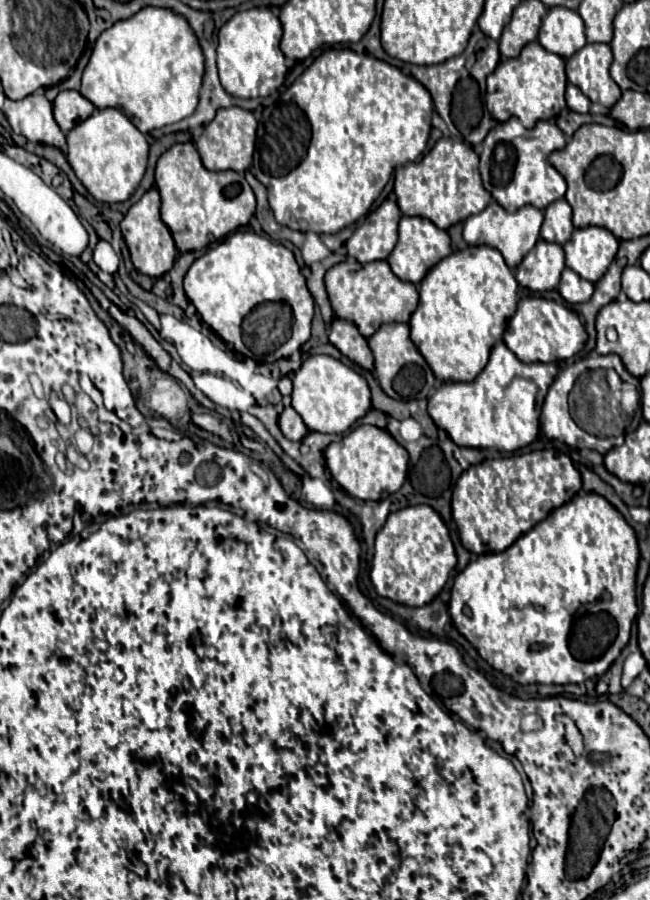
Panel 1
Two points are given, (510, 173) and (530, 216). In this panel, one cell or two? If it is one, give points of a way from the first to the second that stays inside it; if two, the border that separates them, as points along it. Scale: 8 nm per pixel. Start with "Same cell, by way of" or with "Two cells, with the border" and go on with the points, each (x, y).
Two cells, with the border (493, 199), (497, 200), (501, 207), (504, 207), (511, 213), (520, 209), (523, 205), (533, 205), (537, 209), (544, 210)

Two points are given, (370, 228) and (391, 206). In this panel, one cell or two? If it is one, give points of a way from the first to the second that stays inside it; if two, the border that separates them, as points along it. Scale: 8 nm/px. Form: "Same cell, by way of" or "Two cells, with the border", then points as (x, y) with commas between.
Same cell, by way of (379, 220)

